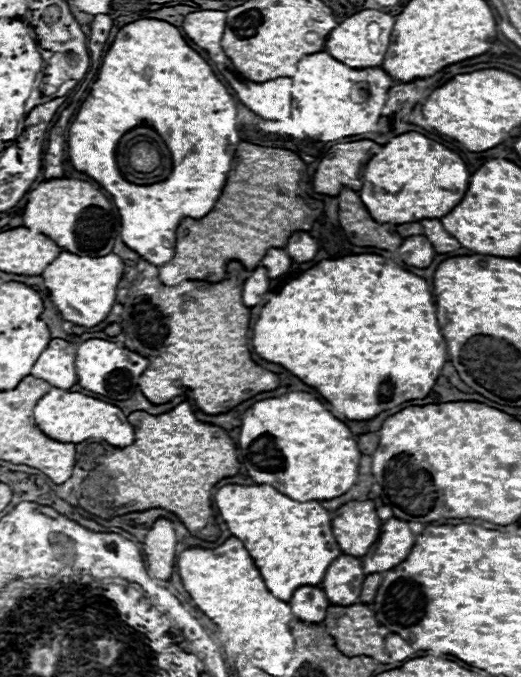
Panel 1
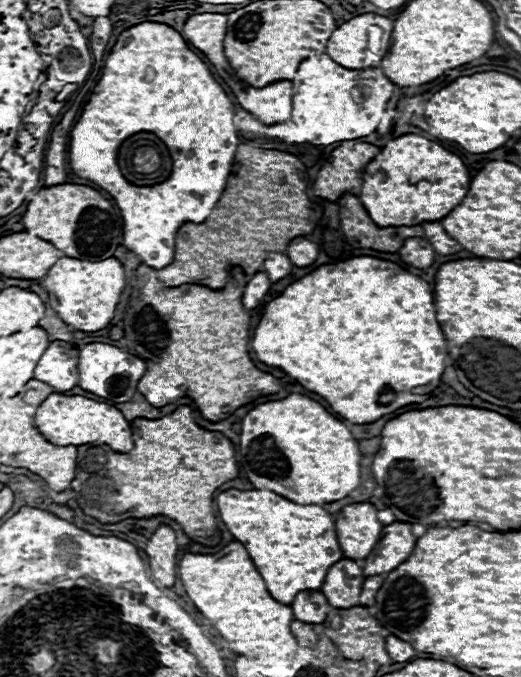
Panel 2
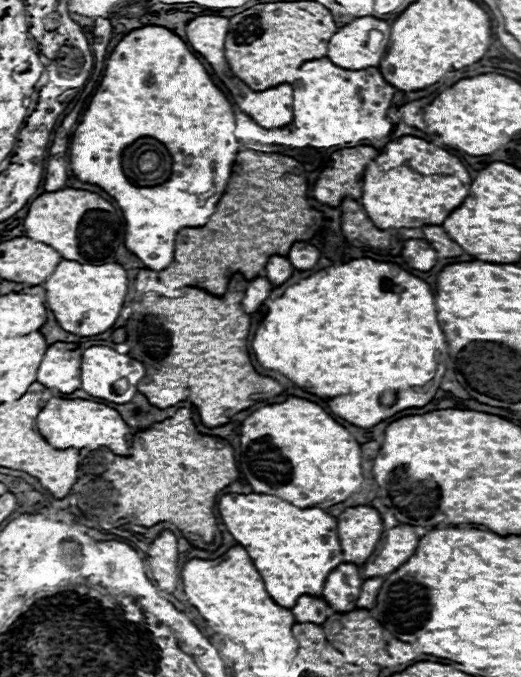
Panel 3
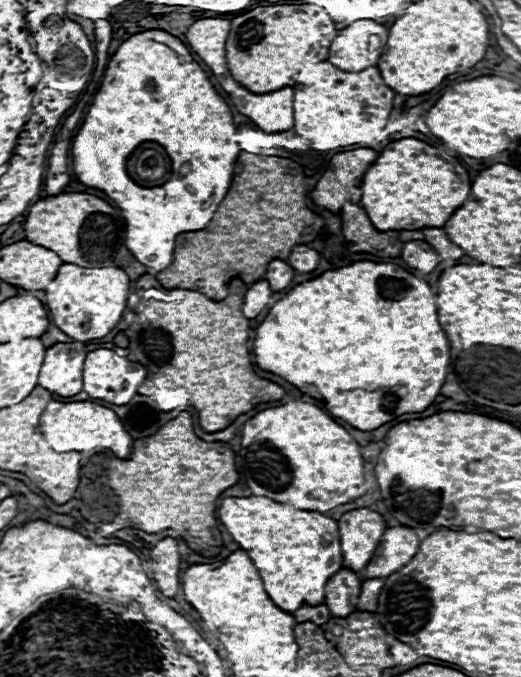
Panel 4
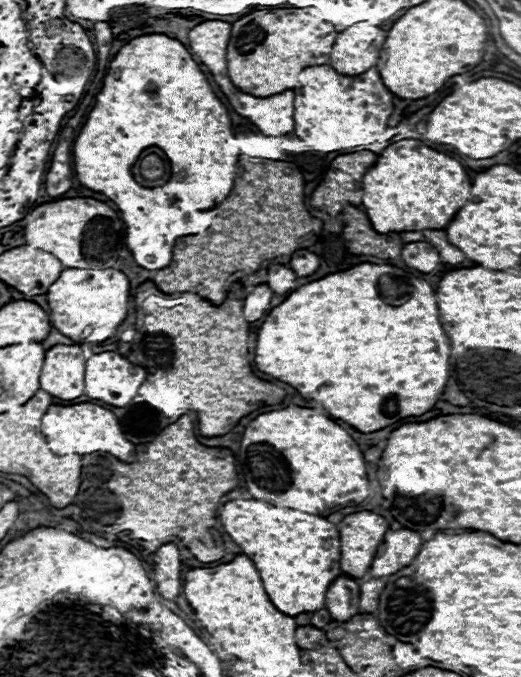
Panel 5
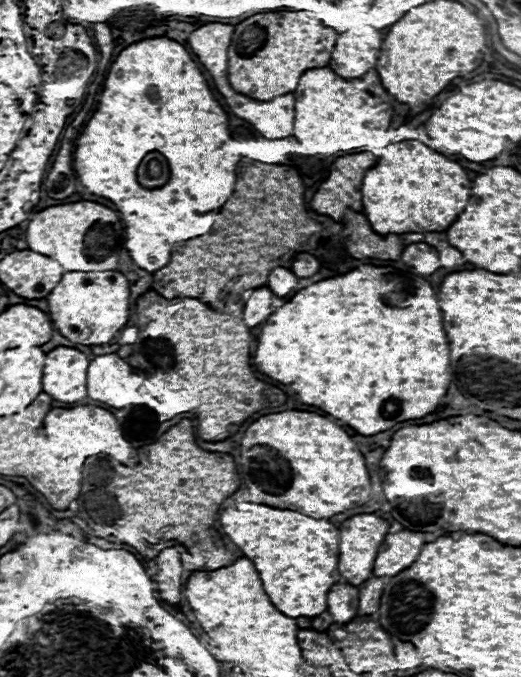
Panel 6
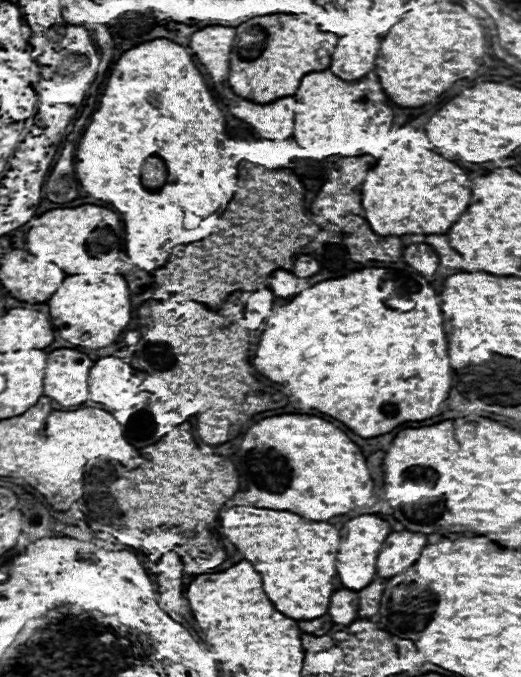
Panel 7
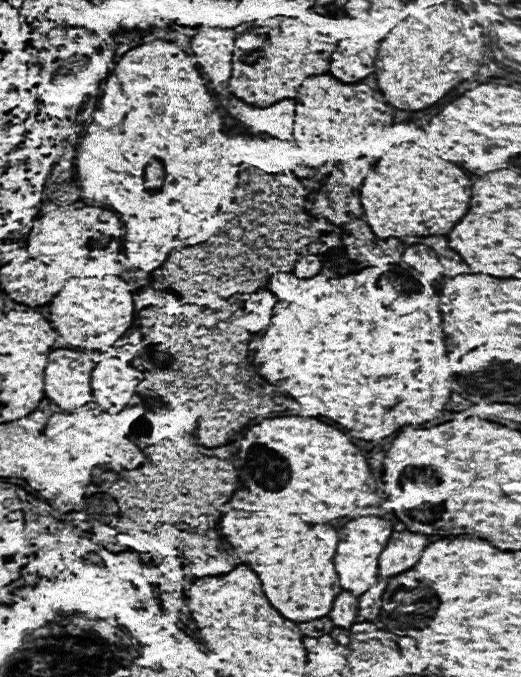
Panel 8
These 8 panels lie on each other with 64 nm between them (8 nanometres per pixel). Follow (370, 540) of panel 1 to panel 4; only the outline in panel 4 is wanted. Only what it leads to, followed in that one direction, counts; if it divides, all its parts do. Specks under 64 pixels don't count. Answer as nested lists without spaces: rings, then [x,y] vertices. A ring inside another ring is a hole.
[[[350,510],[338,520],[340,544],[342,544],[342,566],[360,572],[372,560],[382,534],[386,532],[386,520],[370,510]]]

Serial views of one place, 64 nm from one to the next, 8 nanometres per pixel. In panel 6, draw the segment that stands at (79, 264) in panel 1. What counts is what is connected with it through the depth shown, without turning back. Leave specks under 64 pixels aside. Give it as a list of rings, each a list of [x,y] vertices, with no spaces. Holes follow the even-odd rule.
[[[66,272],[60,284],[48,294],[48,308],[52,326],[70,342],[82,346],[102,346],[128,322],[130,312],[130,288],[128,280],[120,272]]]

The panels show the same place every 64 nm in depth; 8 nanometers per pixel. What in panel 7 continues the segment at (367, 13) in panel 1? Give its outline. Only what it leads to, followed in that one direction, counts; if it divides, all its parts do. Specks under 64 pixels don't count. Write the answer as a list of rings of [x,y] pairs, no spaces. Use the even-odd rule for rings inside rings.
[[[348,34],[338,40],[332,52],[330,70],[342,80],[358,80],[374,70],[374,60],[380,50],[380,36]]]

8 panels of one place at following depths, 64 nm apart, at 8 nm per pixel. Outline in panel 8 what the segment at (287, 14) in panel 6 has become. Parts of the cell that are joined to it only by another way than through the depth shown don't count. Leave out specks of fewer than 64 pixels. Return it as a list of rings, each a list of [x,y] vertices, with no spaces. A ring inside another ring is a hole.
[[[274,16],[256,22],[236,36],[236,52],[232,56],[232,76],[228,88],[254,106],[268,106],[276,100],[292,98],[306,76],[328,70],[334,48],[336,42],[330,36],[318,34],[316,28],[300,22],[298,18]]]

